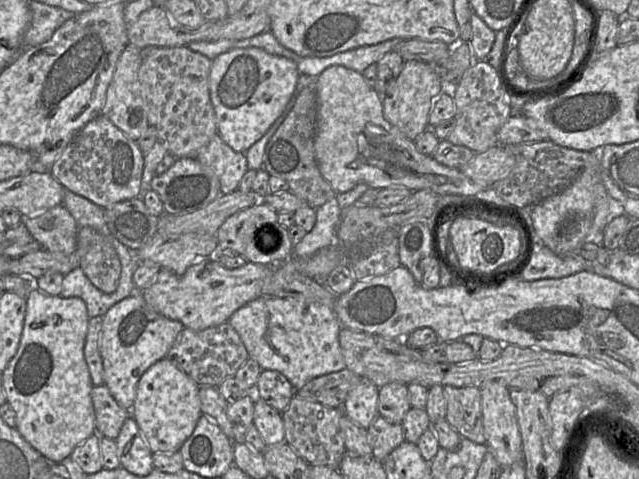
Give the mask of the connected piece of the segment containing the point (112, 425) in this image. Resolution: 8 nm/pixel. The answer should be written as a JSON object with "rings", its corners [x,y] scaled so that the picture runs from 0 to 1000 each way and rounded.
{"rings":[[[166,804],[147,806],[142,825],[149,856],[150,906],[180,919],[194,881],[205,871],[203,854],[188,848]]]}

